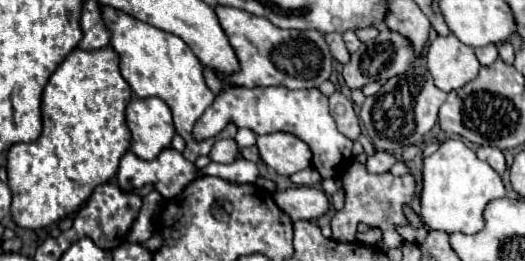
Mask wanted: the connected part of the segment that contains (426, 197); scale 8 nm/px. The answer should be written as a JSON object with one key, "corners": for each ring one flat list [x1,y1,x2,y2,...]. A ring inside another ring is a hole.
{"corners":[[449,138,439,144,439,150,423,158,423,188,421,188,421,218,431,230,475,234,483,228,483,210,487,202,505,196,501,176,475,156,463,140]]}

